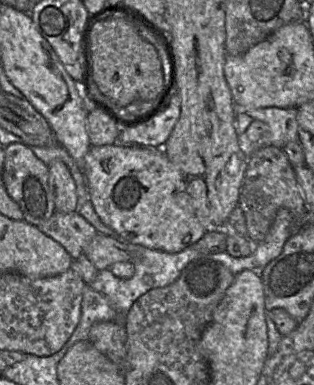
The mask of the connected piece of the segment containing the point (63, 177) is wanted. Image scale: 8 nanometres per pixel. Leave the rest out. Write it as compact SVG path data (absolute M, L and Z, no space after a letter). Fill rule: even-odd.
M62 161L49 165L49 187L55 200L55 211L70 213L76 210L78 195L75 181Z

